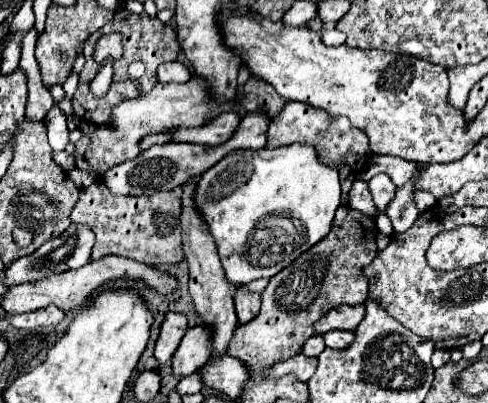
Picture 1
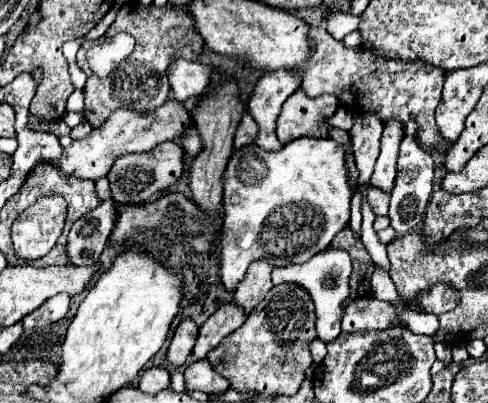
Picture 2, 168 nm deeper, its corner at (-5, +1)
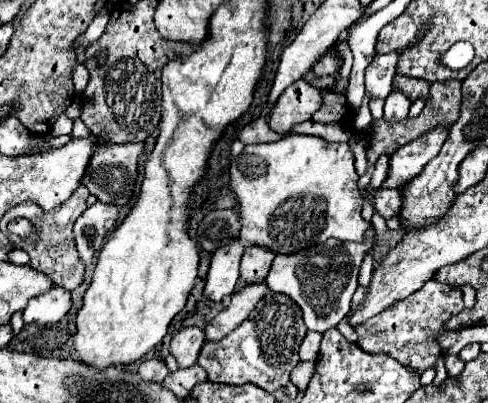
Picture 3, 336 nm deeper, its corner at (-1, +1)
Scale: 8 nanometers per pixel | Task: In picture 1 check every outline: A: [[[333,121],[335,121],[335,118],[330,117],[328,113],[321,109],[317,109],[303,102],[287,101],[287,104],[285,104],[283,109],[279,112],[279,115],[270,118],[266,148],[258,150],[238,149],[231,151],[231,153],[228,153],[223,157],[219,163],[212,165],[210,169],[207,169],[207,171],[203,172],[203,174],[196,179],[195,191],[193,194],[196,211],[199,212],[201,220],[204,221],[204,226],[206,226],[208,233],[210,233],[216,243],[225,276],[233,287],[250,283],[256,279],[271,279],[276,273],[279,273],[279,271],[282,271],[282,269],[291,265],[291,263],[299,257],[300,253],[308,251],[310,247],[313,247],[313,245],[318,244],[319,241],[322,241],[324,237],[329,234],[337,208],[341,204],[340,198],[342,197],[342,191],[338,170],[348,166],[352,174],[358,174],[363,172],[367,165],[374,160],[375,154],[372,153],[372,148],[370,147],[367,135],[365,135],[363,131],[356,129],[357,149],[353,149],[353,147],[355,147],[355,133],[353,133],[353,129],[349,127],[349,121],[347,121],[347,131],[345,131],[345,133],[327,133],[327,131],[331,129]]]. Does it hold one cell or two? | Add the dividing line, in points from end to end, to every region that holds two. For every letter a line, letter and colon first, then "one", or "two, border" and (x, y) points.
A: two, border (266, 148), (294, 142), (308, 143), (321, 162), (338, 169)

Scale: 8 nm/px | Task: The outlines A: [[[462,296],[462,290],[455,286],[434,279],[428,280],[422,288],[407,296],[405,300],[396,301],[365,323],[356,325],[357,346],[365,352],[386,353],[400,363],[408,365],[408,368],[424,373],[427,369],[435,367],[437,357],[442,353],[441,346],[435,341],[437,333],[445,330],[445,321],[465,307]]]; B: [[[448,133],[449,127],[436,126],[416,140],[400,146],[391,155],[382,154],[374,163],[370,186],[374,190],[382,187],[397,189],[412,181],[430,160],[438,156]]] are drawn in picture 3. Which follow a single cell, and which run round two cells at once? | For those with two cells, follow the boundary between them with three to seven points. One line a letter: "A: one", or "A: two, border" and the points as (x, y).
A: one
B: two, border (391, 155), (389, 157), (388, 171), (382, 183), (383, 186)

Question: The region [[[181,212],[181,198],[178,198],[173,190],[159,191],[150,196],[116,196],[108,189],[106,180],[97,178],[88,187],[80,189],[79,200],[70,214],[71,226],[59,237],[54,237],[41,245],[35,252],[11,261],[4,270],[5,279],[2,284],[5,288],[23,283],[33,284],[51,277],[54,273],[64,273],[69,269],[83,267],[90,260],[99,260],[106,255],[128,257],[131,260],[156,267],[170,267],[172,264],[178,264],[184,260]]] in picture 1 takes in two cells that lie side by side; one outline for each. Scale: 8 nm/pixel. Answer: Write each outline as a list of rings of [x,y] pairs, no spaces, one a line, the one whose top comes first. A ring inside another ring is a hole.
[[[97,178],[88,187],[80,189],[70,221],[77,226],[89,227],[95,234],[90,260],[119,255],[150,266],[170,267],[184,260],[181,212],[181,198],[173,190],[150,196],[116,196],[108,189],[106,180]]]
[[[71,224],[62,235],[47,241],[39,249],[36,249],[35,252],[11,261],[4,270],[5,279],[3,279],[2,284],[5,288],[23,283],[33,284],[43,281],[44,278],[51,277],[54,273],[64,273],[69,269],[83,267],[90,261],[93,244],[95,244],[95,234],[93,234],[92,229],[89,229],[87,226]]]

